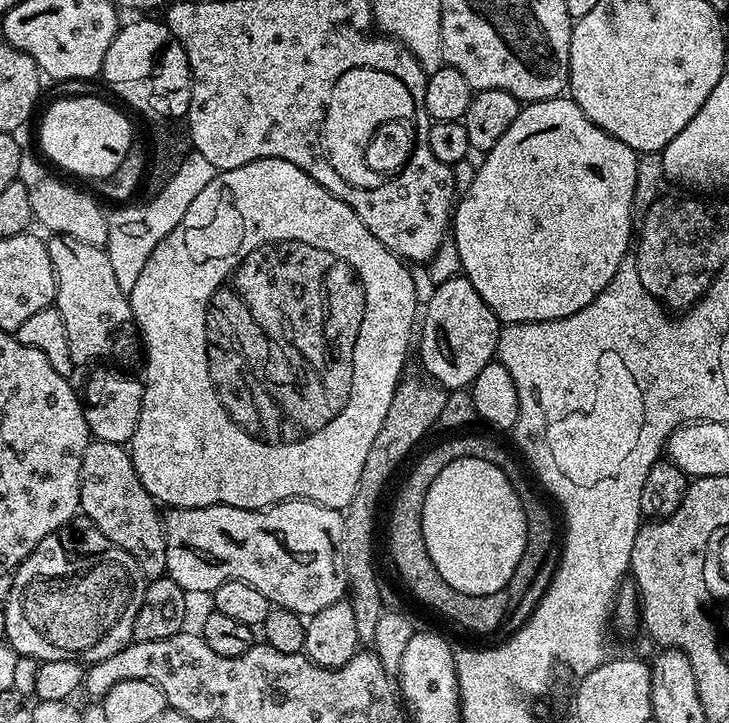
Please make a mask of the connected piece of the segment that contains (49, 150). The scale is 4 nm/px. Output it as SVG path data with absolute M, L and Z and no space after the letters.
M68 96L65 100L56 100L40 120L40 148L58 167L76 176L103 178L114 174L114 170L122 166L122 158L126 158L134 146L129 113L124 112L96 96Z

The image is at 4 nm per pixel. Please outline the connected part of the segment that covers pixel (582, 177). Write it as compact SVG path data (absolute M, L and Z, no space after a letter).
M561 94L553 100L534 100L521 107L518 118L510 125L510 130L494 142L489 152L483 153L476 169L474 182L463 189L462 195L454 205L450 221L450 236L458 250L460 272L482 294L482 302L494 310L494 314L504 324L527 324L529 320L561 320L578 310L582 310L614 278L622 258L629 255L630 241L634 236L634 217L632 215L632 199L634 198L634 174L636 173L637 153L632 151L618 138L614 138L606 130L602 130L567 95Z

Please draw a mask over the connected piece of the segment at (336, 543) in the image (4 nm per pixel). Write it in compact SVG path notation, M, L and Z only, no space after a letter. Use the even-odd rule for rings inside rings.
M284 500L281 504L273 504L271 508L262 509L219 504L218 506L202 506L201 508L168 508L163 513L162 519L166 534L166 574L174 582L178 582L178 586L182 586L185 592L202 590L212 593L215 588L222 586L222 582L241 580L254 586L254 590L262 590L269 605L297 612L301 618L307 618L318 614L318 610L326 610L326 606L345 599L346 593L349 591L346 562L344 561L344 518L335 508L327 508L309 500Z

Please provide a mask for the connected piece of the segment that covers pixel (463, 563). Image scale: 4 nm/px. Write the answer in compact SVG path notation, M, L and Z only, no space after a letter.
M465 458L460 464L453 463L448 472L440 475L440 480L433 482L432 496L426 500L424 528L434 546L432 557L440 563L443 577L447 577L454 590L485 596L505 591L512 584L514 570L526 550L526 525L520 517L522 508L510 478L504 472L496 472L494 465Z

